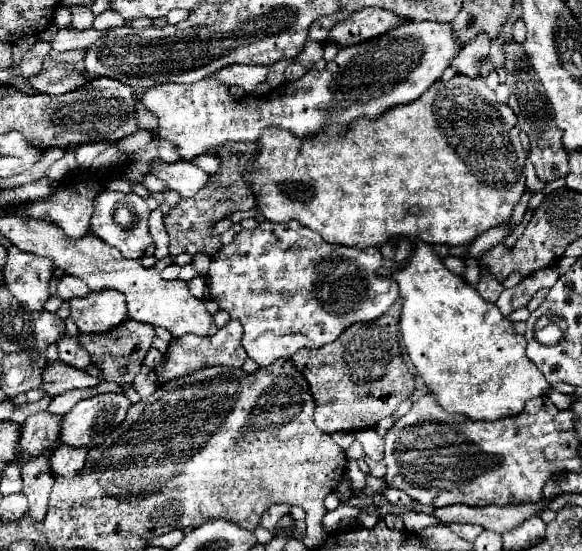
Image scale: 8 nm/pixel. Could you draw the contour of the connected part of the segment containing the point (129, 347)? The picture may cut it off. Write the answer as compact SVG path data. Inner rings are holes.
M126 318L122 324L118 324L118 328L112 328L110 332L80 334L78 340L80 340L80 346L88 350L92 364L104 372L104 380L112 382L116 374L128 374L128 372L136 374L140 370L146 350L152 346L152 340L154 340L154 326Z

